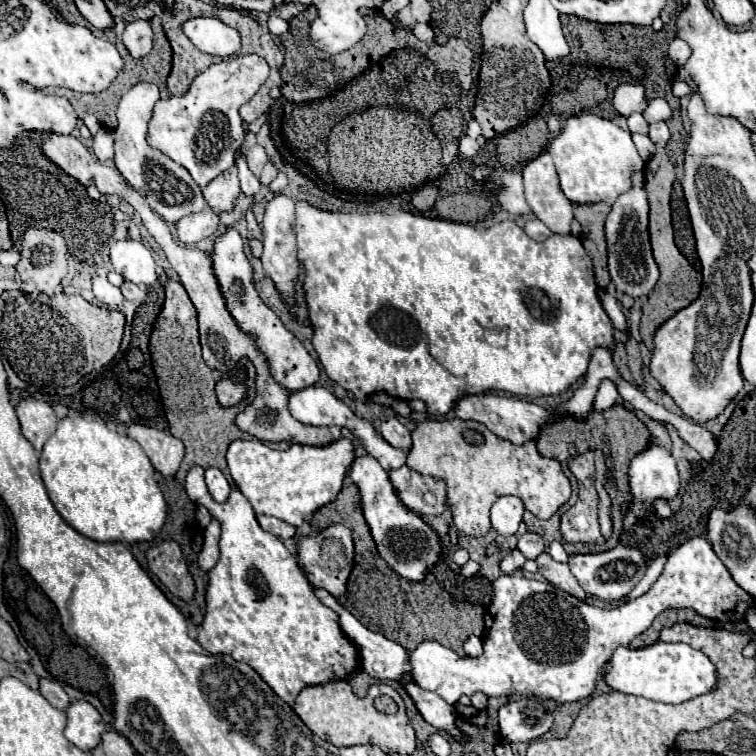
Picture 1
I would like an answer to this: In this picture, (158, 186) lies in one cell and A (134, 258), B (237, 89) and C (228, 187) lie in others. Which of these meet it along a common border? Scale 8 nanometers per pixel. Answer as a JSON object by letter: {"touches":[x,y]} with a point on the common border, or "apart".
{"A":"apart","B":{"touches":[167,155]},"C":{"touches":[204,197]}}

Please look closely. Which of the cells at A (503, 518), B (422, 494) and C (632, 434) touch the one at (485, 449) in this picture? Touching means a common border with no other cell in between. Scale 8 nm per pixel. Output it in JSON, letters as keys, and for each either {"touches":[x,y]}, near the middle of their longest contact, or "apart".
{"A":{"touches":[501,497]},"B":{"touches":[431,475]},"C":{"touches":[543,455]}}

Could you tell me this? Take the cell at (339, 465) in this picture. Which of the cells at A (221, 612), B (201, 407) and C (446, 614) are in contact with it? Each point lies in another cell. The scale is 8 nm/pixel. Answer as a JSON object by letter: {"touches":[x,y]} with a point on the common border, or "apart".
{"A":{"touches":[246,499]},"B":{"touches":[233,441]},"C":{"touches":[329,501]}}

